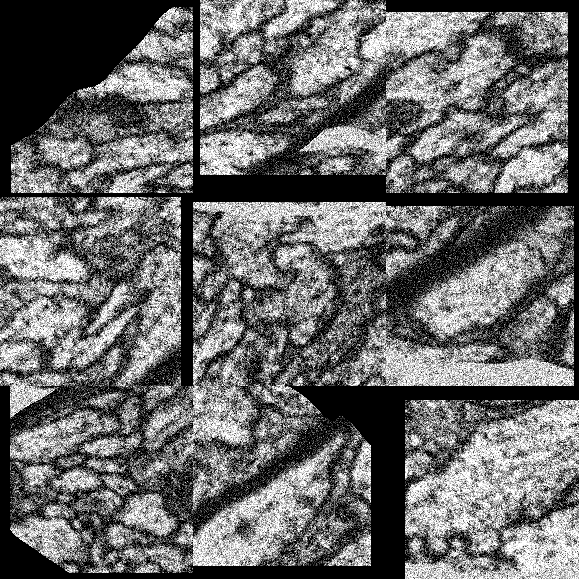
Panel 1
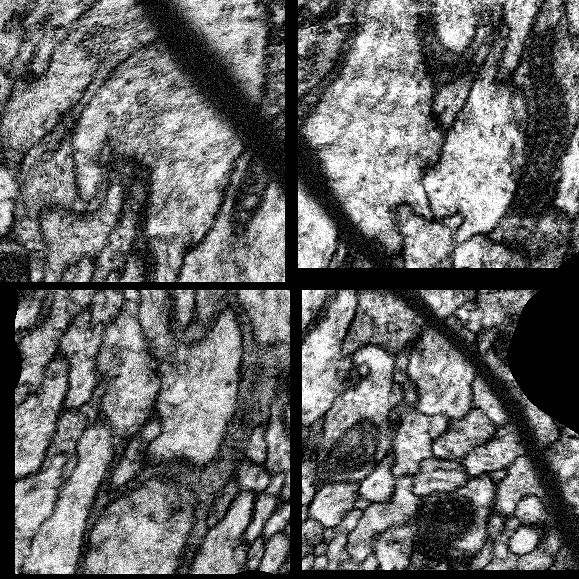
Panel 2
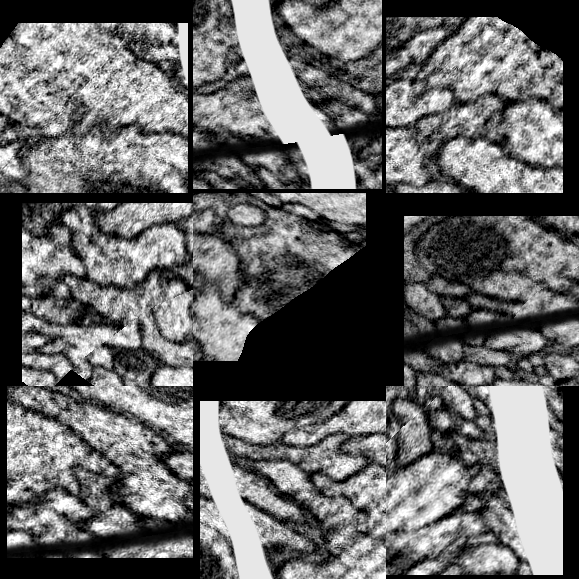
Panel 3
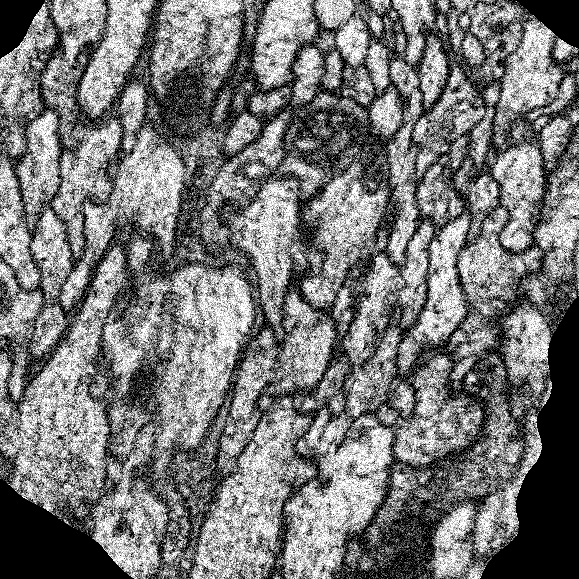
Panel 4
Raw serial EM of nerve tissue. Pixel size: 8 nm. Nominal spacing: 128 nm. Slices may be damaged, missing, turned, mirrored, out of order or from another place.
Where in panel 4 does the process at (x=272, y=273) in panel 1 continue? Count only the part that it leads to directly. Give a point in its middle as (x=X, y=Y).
(x=326, y=442)

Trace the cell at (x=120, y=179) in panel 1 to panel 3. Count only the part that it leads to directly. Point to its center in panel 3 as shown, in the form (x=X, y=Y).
(x=393, y=104)

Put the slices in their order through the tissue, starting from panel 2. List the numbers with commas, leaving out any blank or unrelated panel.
2, 1, 4, 3

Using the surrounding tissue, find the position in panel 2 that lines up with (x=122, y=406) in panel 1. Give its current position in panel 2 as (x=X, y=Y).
(x=247, y=464)

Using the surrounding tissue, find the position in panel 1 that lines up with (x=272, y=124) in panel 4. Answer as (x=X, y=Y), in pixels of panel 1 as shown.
(x=172, y=410)

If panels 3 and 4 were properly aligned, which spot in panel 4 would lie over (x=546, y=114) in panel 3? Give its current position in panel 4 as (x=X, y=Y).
(x=57, y=33)

